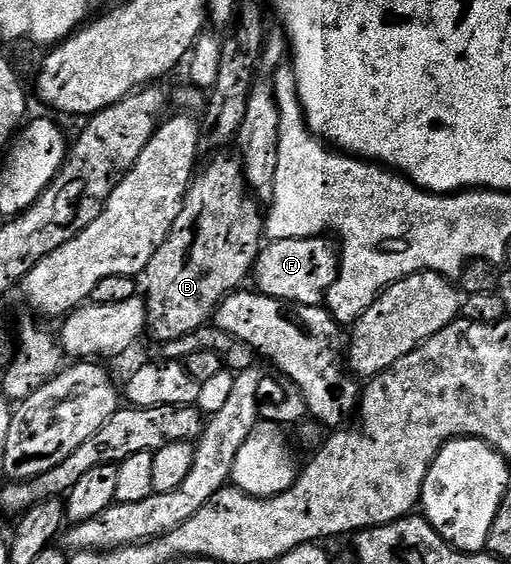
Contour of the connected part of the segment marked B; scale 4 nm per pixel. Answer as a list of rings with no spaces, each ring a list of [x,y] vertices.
[[[227,153],[218,154],[221,156],[219,156],[218,159],[211,160],[210,163],[206,165],[205,172],[203,172],[204,171],[204,167],[203,167],[203,170],[200,172],[200,174],[198,174],[196,178],[194,178],[193,182],[190,183],[189,192],[187,193],[187,197],[185,198],[185,204],[183,205],[183,209],[179,213],[179,217],[175,217],[175,225],[171,229],[171,233],[163,241],[163,245],[159,245],[159,249],[155,253],[155,257],[151,257],[151,261],[149,262],[149,268],[147,268],[145,272],[143,272],[144,278],[147,278],[147,287],[148,287],[147,293],[145,293],[146,307],[148,309],[148,321],[146,323],[147,333],[149,337],[152,336],[156,340],[155,341],[156,344],[160,345],[160,344],[166,343],[167,341],[178,340],[179,337],[183,337],[184,335],[186,335],[187,333],[191,333],[195,329],[199,329],[200,327],[206,326],[206,324],[208,324],[210,320],[212,320],[214,316],[216,316],[217,307],[220,306],[220,304],[224,301],[224,299],[228,295],[238,290],[238,288],[240,288],[242,284],[244,284],[241,282],[243,282],[244,279],[248,277],[248,275],[250,278],[251,272],[257,266],[257,256],[261,254],[261,248],[263,246],[263,236],[265,235],[265,219],[263,218],[263,211],[262,211],[262,208],[261,208],[261,211],[259,208],[257,208],[257,206],[259,206],[258,200],[254,198],[254,196],[251,194],[249,190],[249,184],[245,182],[245,169],[244,167],[241,166],[240,158],[238,158],[236,154],[233,154],[233,155],[223,155],[223,154],[227,154]]]

